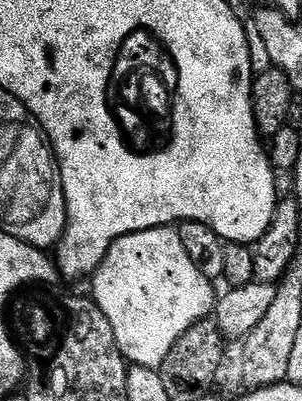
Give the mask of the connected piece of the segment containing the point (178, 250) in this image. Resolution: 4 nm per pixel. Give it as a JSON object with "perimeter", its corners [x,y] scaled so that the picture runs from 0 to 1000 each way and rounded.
{"perimeter":[[[573,564],[507,566],[397,591],[305,688],[305,743],[358,791],[421,908],[523,920],[570,860],[715,763],[712,708],[636,661]]]}

